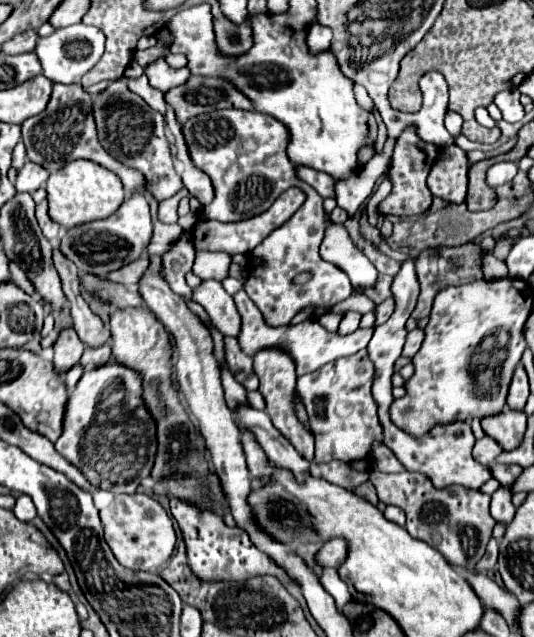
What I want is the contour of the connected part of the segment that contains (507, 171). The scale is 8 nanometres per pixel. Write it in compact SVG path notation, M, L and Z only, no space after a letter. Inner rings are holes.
M498 162L498 164L494 164L494 166L488 168L488 172L486 172L486 184L490 188L496 188L500 184L508 184L516 176L516 172L518 172L518 168L516 168L514 162Z

